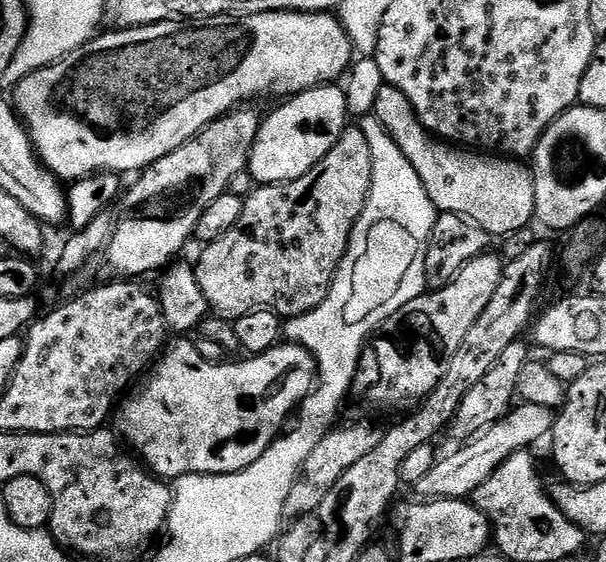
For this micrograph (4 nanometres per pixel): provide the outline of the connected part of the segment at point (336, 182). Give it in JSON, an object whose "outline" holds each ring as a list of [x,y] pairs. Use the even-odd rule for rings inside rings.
{"outline":[[[349,127],[329,155],[301,179],[259,185],[256,193],[243,201],[239,222],[228,233],[214,238],[210,242],[212,245],[200,255],[199,265],[194,266],[208,310],[234,323],[258,309],[271,309],[278,317],[290,319],[321,307],[325,295],[329,295],[339,264],[347,254],[351,233],[367,208],[374,162],[369,139],[365,139],[362,128]]]}

